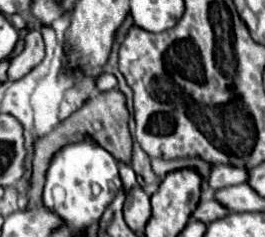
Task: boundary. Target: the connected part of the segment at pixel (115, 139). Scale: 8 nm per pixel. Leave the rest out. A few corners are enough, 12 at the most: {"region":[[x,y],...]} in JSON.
{"region":[[94,95],[36,141],[28,209],[42,201],[50,157],[90,137],[132,165],[126,95]]}

